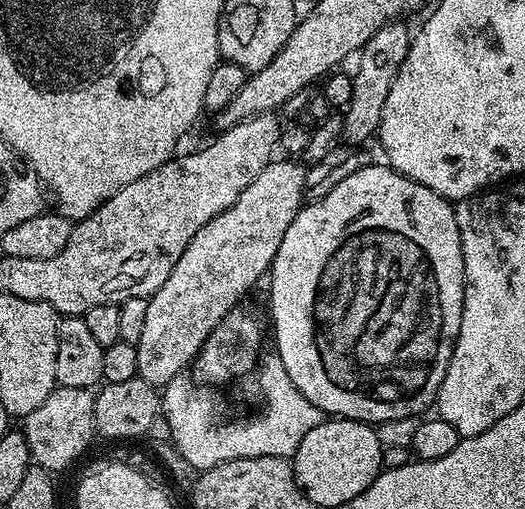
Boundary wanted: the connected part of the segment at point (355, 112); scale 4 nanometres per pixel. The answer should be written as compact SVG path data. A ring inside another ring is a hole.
M402 21L391 22L382 26L371 39L363 45L357 55L359 71L351 74L353 80L353 96L342 111L343 142L359 146L376 137L381 124L381 112L385 112L385 99L389 96L389 88L393 88L393 80L405 60L411 47L412 31L403 27Z

